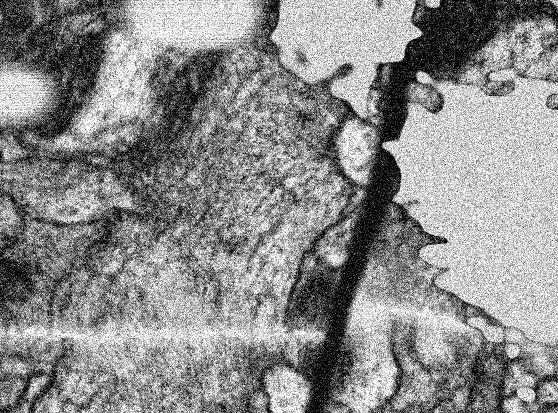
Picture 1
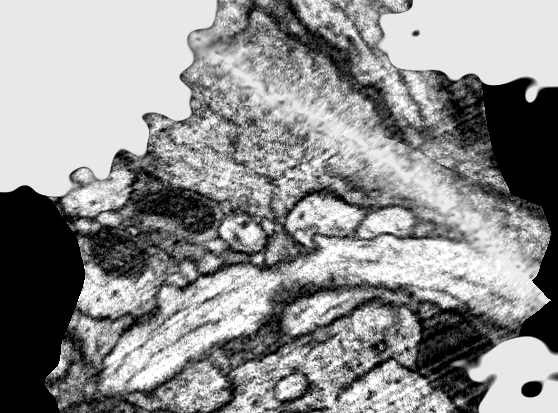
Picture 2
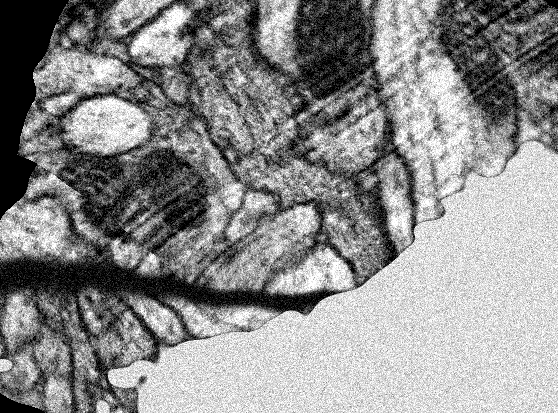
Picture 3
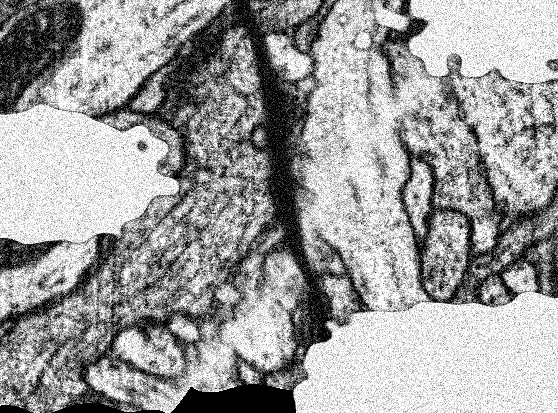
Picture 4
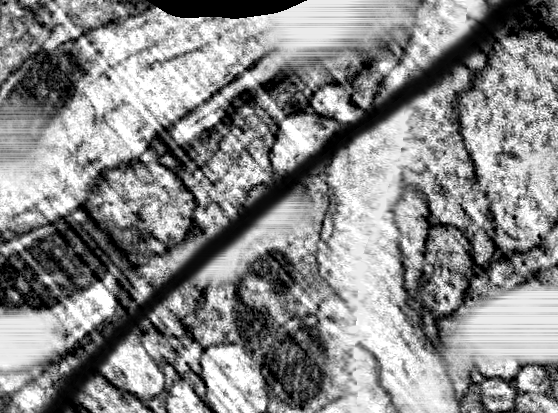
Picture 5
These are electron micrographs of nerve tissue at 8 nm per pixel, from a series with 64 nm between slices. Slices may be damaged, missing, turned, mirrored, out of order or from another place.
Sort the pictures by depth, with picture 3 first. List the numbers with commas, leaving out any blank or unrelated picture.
3, 5, 4, 2, 1

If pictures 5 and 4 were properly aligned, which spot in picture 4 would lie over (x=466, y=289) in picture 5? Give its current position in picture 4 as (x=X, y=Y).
(x=471, y=267)

